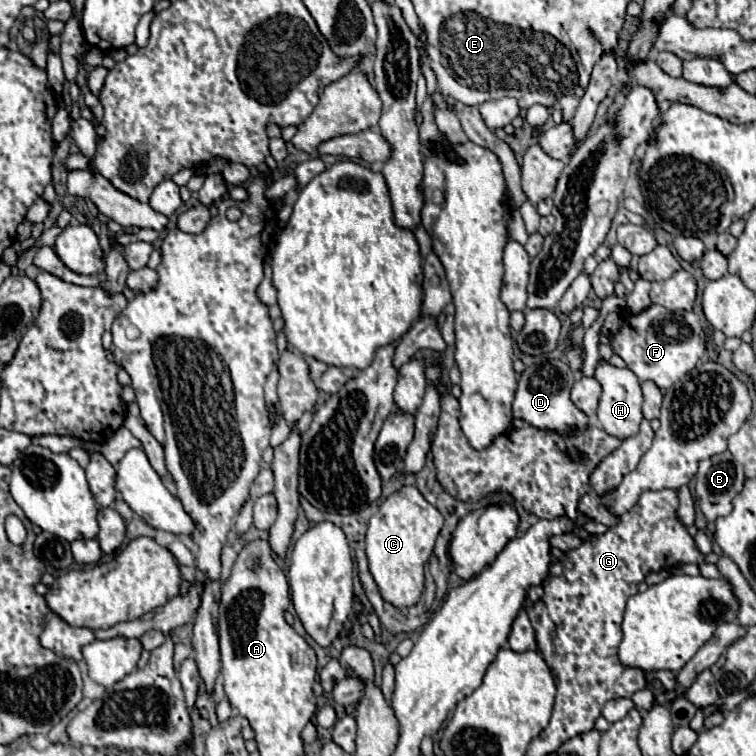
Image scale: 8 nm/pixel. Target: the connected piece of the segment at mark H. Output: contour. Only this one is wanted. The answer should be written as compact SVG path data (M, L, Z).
M599 360L595 378L599 380L599 384L603 388L603 394L599 400L599 410L597 410L597 418L603 426L603 430L621 440L635 436L639 432L639 424L643 420L643 412L641 412L643 396L641 396L641 384L639 384L637 376L633 376L633 372L629 368L617 368L617 366L609 364L607 360Z

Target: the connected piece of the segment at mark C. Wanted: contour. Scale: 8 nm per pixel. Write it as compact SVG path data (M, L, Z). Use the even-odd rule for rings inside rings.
M403 486L379 504L379 512L369 520L365 546L369 570L387 602L401 608L413 606L419 600L423 592L423 568L433 552L441 526L441 512L429 504L415 486Z

